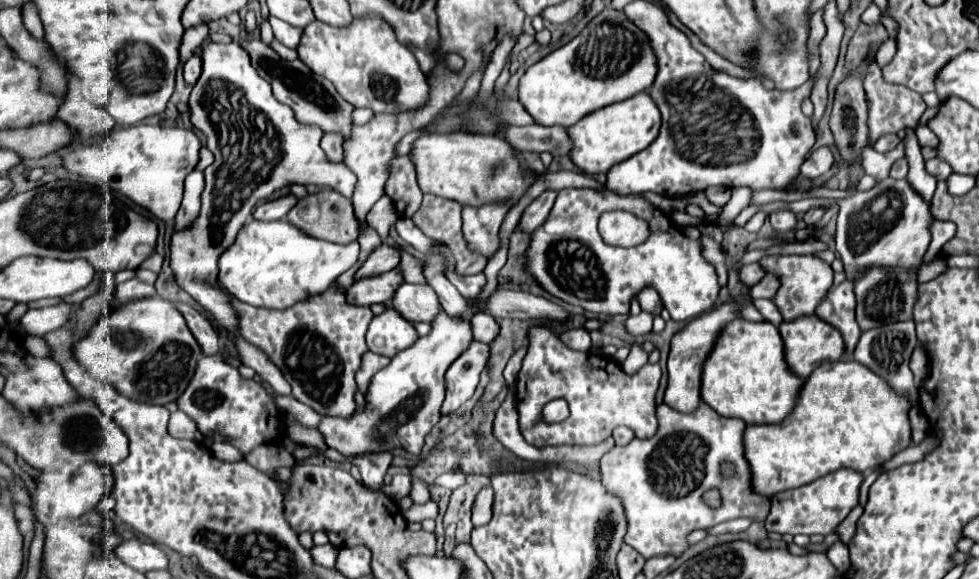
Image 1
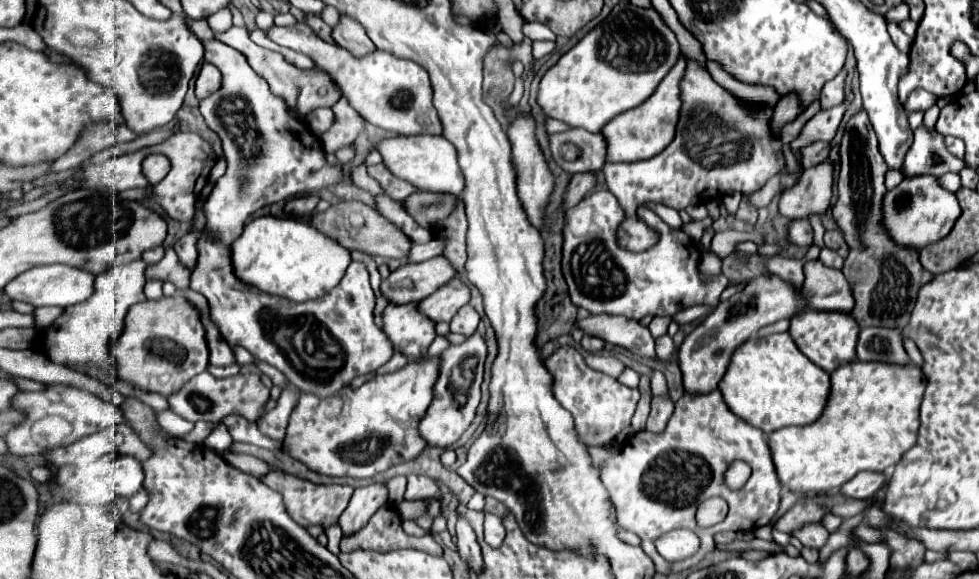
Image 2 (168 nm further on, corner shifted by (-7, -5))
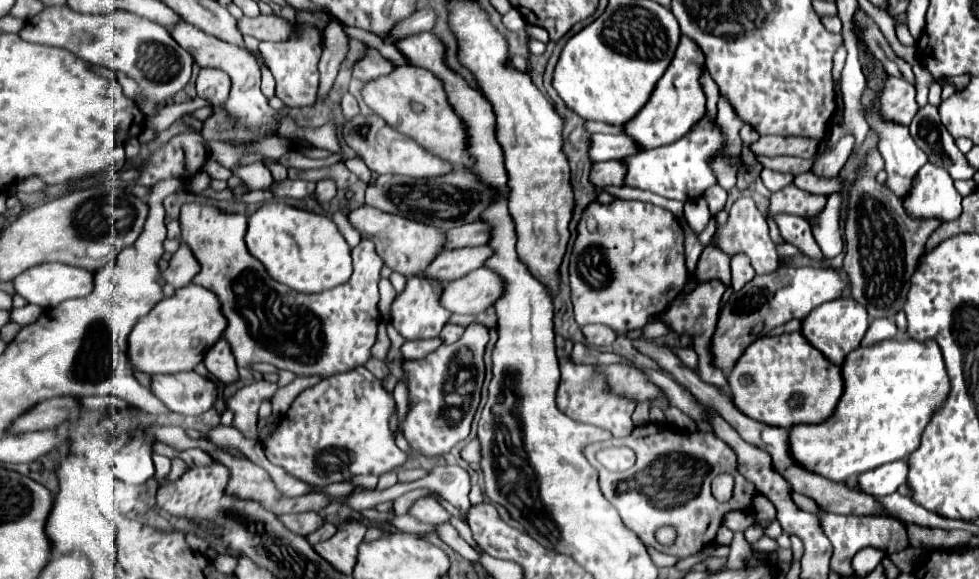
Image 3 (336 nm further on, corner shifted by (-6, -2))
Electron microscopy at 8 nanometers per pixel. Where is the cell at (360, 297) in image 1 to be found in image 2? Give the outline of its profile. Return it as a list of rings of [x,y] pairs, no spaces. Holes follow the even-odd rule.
[[[446,257],[428,259],[422,263],[406,263],[390,273],[386,281],[382,281],[382,293],[392,303],[422,301],[422,297],[432,295],[456,275],[456,267]]]

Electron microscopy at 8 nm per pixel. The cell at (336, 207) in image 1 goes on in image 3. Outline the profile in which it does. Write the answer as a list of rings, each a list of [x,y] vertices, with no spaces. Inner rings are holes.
[[[371,206],[355,208],[347,214],[347,218],[353,224],[353,228],[359,230],[359,234],[363,238],[369,238],[375,242],[375,250],[379,252],[383,262],[391,270],[401,272],[407,278],[419,274],[419,270],[423,270],[423,266],[427,266],[431,262],[431,258],[435,258],[435,254],[439,254],[443,250],[443,246],[439,246],[439,242],[443,242],[443,232],[435,230],[433,226],[423,226],[419,222],[407,220],[403,216],[387,214],[377,208],[371,208]]]

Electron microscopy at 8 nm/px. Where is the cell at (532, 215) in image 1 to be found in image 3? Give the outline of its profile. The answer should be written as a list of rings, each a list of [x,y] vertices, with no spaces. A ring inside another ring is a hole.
[[[597,162],[591,166],[589,180],[599,190],[607,186],[621,186],[623,184],[623,162]]]

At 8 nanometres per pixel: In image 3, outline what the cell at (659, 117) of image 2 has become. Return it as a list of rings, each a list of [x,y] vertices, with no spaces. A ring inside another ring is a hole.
[[[683,36],[679,42],[679,50],[671,60],[671,66],[667,68],[667,74],[663,74],[659,86],[655,86],[649,102],[639,110],[637,118],[631,118],[631,122],[623,126],[625,136],[629,136],[635,146],[639,146],[641,150],[651,150],[673,144],[689,130],[695,120],[699,120],[699,116],[705,114],[705,94],[699,84],[703,66],[703,52],[699,50],[699,46],[695,46],[695,42]]]

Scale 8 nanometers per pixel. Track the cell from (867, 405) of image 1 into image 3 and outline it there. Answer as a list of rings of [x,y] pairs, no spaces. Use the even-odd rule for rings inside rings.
[[[889,340],[869,348],[853,350],[843,366],[843,396],[831,414],[821,424],[797,424],[789,430],[791,456],[809,472],[815,472],[831,482],[845,482],[855,474],[863,474],[871,468],[903,460],[913,450],[917,450],[921,434],[931,420],[931,414],[945,402],[949,390],[949,378],[941,358],[941,350],[935,342],[915,342],[915,340]]]

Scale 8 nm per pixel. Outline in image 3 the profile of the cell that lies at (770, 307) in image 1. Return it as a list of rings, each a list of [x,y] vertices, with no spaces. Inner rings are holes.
[[[791,182],[789,186],[785,186],[783,190],[771,196],[769,214],[773,216],[767,216],[769,232],[771,234],[779,232],[775,226],[775,214],[799,214],[807,220],[815,220],[825,210],[825,204],[827,204],[827,196],[815,196],[815,194],[803,192]]]

